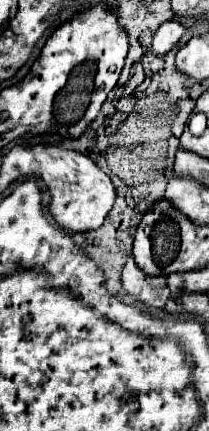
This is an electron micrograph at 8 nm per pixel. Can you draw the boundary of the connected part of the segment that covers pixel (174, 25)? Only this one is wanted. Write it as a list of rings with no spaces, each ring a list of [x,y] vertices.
[[[179,19],[165,21],[165,23],[157,29],[157,33],[155,33],[155,37],[153,37],[153,51],[155,51],[155,55],[163,57],[165,53],[169,53],[169,51],[173,49],[173,45],[181,39],[183,31],[185,31],[185,27],[181,25]]]

